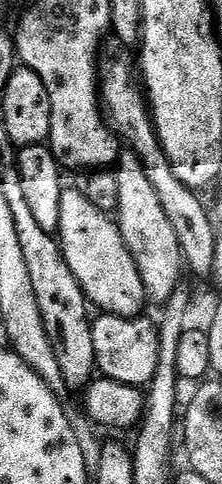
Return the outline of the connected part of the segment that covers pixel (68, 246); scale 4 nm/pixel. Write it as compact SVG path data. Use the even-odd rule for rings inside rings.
M71 186L65 187L60 203L60 231L58 233L60 248L64 252L66 266L74 270L74 278L78 278L89 305L96 307L97 304L101 313L110 316L139 316L145 311L143 308L144 304L146 305L142 274L138 274L138 266L126 246L124 235L120 233L119 223L113 217L111 220L107 215L111 216L81 189L79 192L78 189L71 188Z

